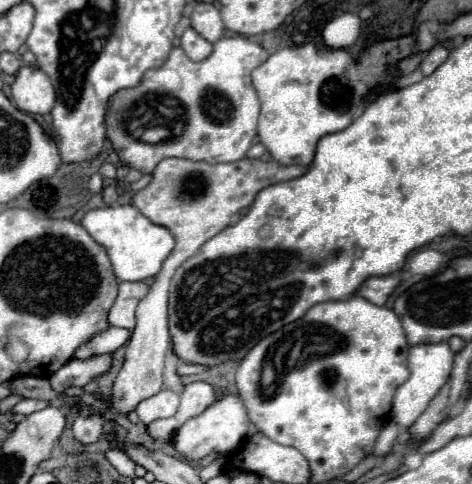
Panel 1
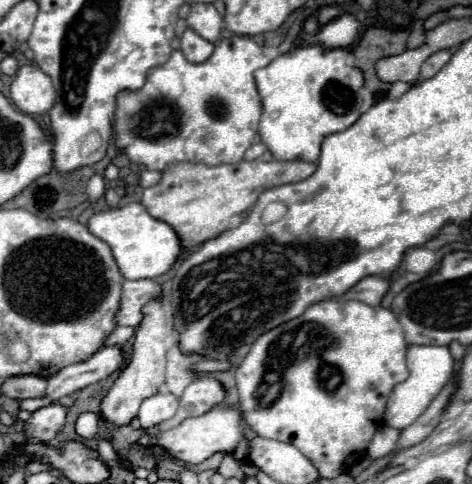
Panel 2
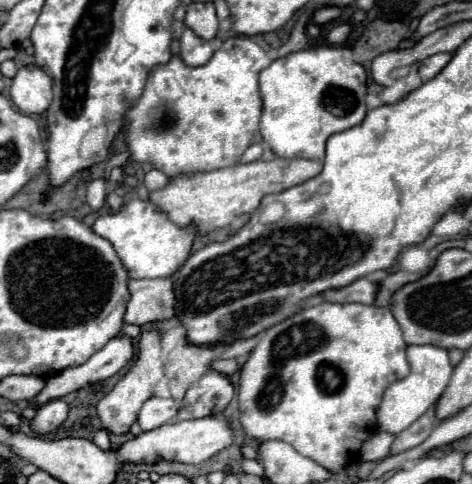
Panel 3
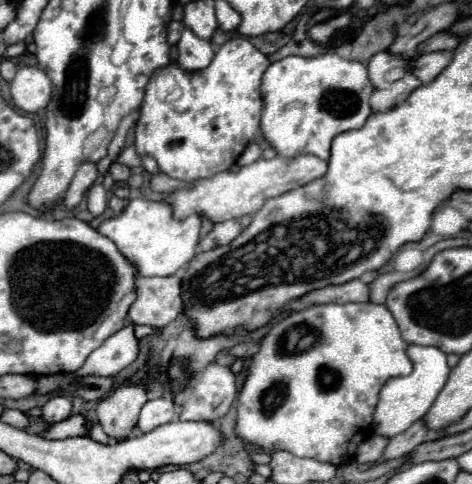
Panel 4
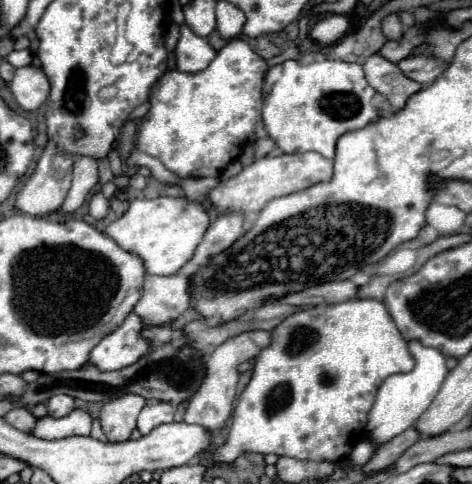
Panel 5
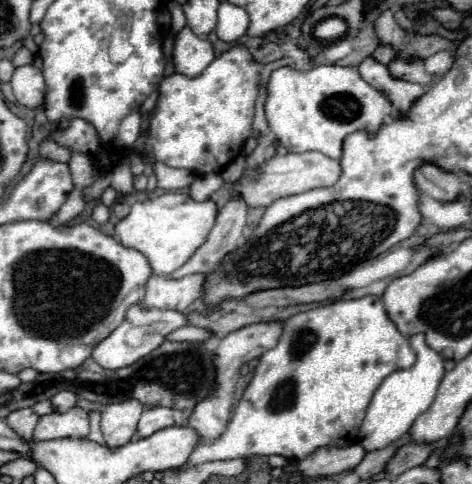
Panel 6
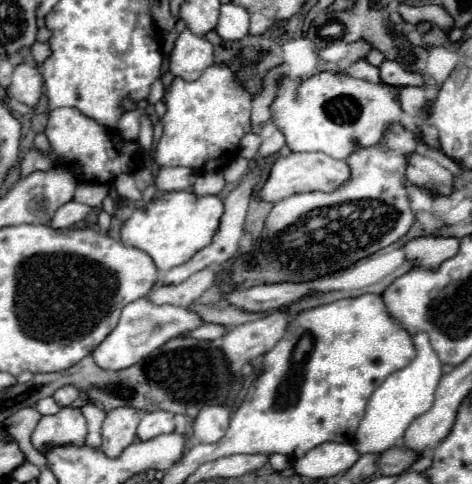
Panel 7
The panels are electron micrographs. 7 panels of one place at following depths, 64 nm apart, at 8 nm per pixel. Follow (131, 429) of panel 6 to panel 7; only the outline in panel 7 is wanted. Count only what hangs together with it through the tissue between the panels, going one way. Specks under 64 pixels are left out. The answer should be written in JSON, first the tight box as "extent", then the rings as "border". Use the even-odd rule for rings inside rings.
{"extent":[102,408,144,456],"border":[[[114,408],[112,412],[106,412],[104,424],[102,424],[102,450],[106,456],[120,456],[120,452],[134,442],[136,426],[140,422],[144,412],[136,408]]]}

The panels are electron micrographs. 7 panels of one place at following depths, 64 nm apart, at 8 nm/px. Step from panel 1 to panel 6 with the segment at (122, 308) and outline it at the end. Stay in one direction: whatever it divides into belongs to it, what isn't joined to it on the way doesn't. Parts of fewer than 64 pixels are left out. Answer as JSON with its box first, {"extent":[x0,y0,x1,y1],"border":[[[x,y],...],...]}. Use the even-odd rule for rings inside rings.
{"extent":[142,274,204,312],"border":[[[192,274],[178,280],[166,276],[152,276],[146,284],[146,298],[142,300],[142,306],[184,312],[196,298],[202,296],[204,278],[204,274]]]}

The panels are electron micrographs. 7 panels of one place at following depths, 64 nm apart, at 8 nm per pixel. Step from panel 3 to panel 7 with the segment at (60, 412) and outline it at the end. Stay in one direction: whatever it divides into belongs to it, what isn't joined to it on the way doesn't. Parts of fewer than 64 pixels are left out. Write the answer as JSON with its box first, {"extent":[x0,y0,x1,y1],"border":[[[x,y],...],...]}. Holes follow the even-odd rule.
{"extent":[54,386,78,406],"border":[[[64,386],[64,388],[60,388],[60,390],[54,394],[54,400],[56,400],[56,404],[60,404],[60,406],[70,406],[76,398],[78,398],[78,390],[76,390],[74,386]]]}

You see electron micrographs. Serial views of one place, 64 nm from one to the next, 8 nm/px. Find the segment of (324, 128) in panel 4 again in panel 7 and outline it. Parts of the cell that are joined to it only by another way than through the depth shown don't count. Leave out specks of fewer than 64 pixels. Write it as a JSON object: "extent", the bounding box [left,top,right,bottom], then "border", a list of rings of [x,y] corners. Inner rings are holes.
{"extent":[270,72,402,158],"border":[[[318,72],[306,80],[282,76],[278,88],[282,92],[270,106],[272,122],[284,134],[286,146],[292,152],[318,150],[332,158],[348,158],[356,148],[354,142],[360,146],[378,144],[384,130],[390,124],[398,124],[402,118],[396,92],[380,84],[352,78],[346,72]]]}

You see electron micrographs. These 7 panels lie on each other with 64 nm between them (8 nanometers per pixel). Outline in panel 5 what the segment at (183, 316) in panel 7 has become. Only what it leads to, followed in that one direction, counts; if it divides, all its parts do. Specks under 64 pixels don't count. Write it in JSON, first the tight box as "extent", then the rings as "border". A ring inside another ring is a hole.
{"extent":[88,312,148,372],"border":[[[130,312],[124,324],[112,334],[104,336],[104,340],[90,352],[88,364],[96,364],[96,368],[102,372],[110,372],[140,360],[148,352],[148,342],[140,336],[142,328],[144,322]]]}

